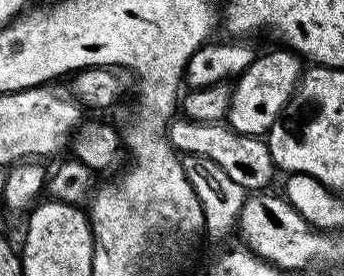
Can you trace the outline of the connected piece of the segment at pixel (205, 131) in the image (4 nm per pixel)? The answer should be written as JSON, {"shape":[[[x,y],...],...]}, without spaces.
{"shape":[[[178,117],[169,125],[168,138],[178,153],[199,155],[204,160],[215,163],[228,178],[243,188],[246,193],[258,193],[269,188],[274,179],[276,166],[265,138],[245,135],[232,130],[222,121],[199,121]]]}

